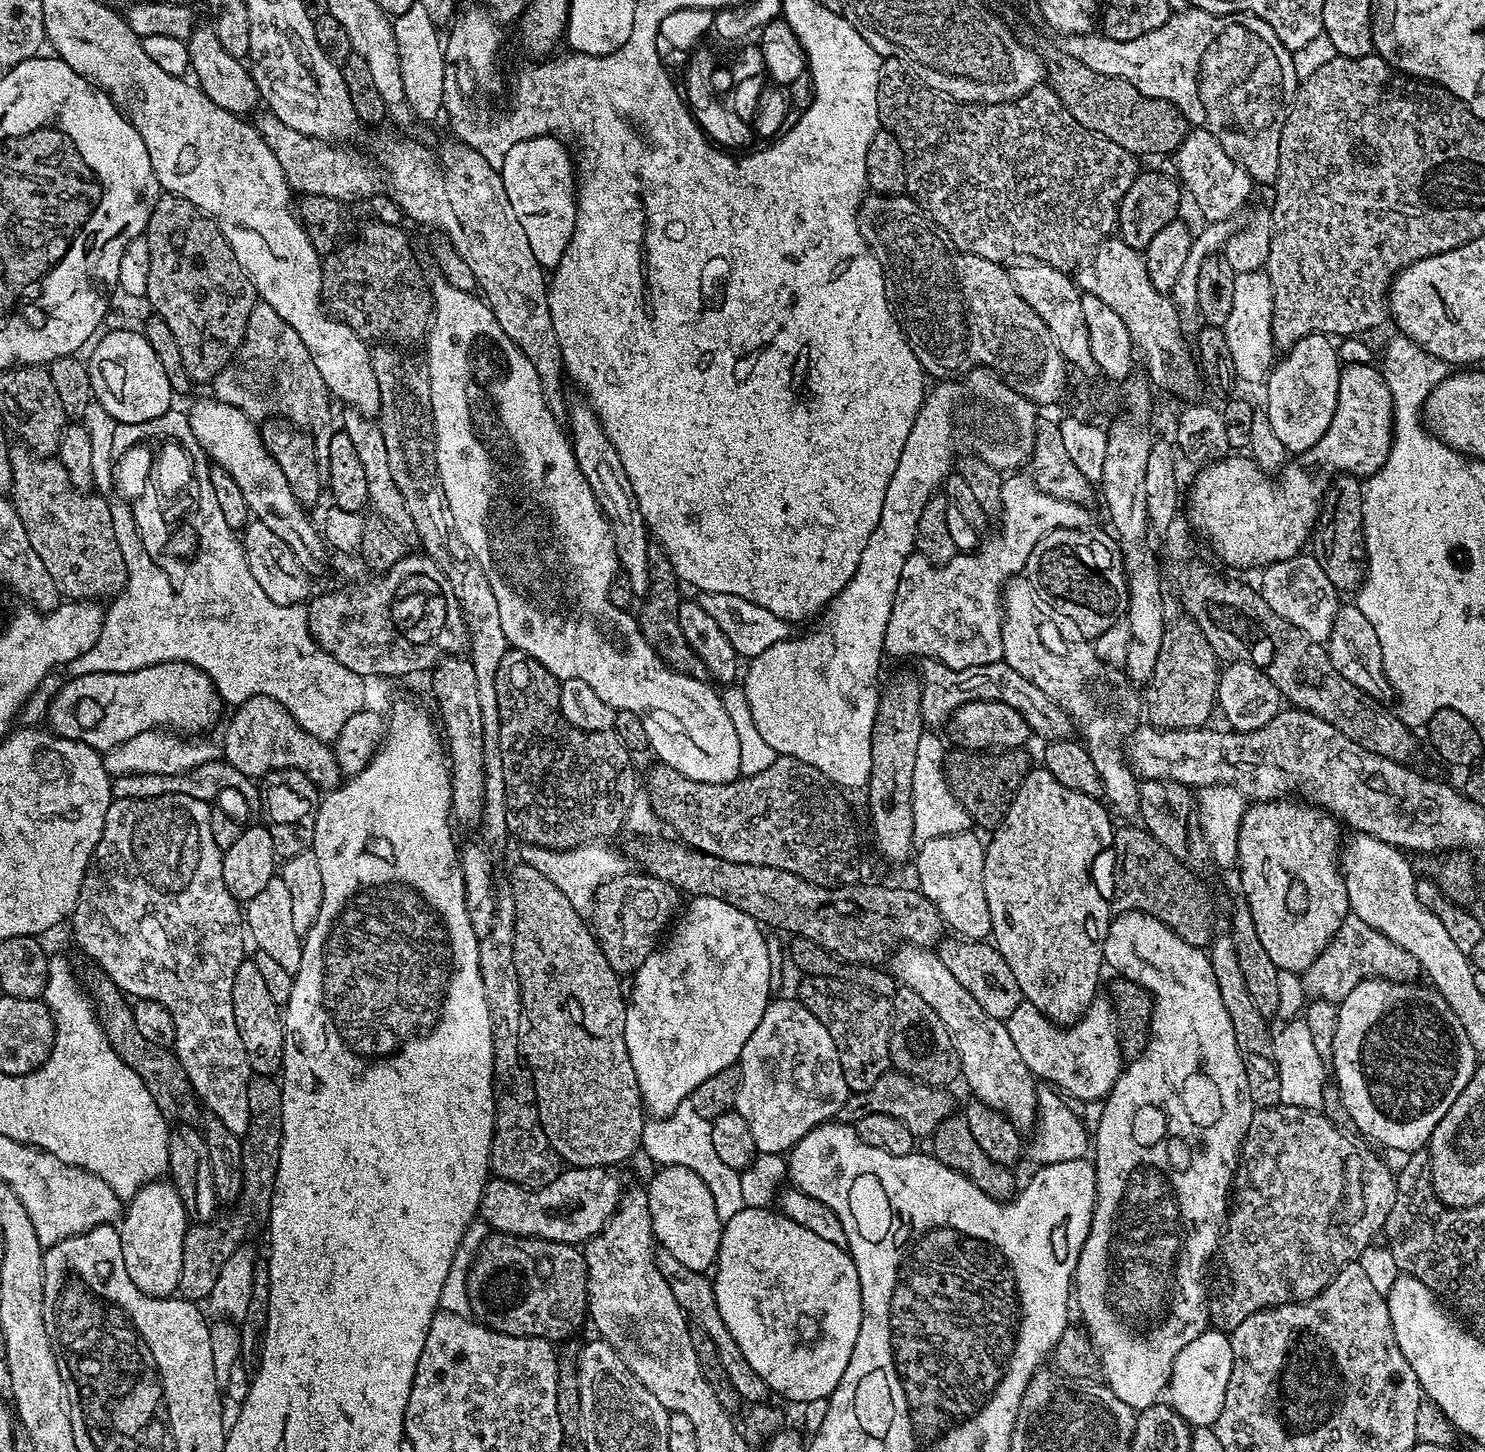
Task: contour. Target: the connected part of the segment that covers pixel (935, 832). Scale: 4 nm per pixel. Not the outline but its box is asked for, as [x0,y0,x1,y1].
[911,730,973,845]

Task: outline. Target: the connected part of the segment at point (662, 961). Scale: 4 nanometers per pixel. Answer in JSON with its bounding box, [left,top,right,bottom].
[624,896,774,1117]

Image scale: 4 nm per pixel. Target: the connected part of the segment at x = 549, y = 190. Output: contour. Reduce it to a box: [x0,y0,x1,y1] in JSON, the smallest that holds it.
[498,136,578,270]

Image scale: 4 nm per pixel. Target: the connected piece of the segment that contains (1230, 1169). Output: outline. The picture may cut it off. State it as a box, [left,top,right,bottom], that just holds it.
[1074,912,1254,1410]

